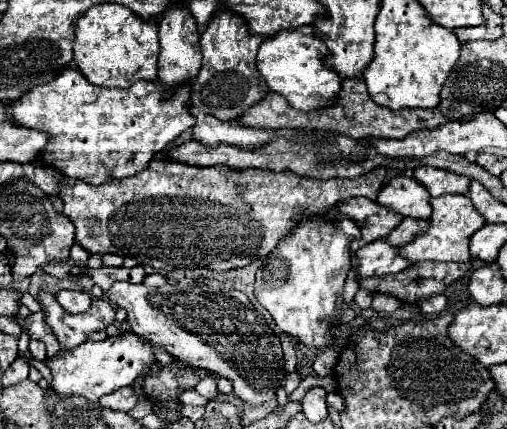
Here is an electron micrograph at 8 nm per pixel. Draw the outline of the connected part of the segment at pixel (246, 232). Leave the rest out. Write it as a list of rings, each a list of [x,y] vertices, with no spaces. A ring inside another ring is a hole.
[[[151,160],[147,170],[115,182],[105,182],[91,186],[87,182],[69,184],[67,178],[61,178],[61,200],[65,202],[63,214],[75,224],[75,242],[85,248],[89,254],[119,254],[131,256],[141,266],[151,266],[155,270],[173,272],[177,268],[207,268],[211,272],[229,272],[233,268],[243,268],[257,258],[265,258],[277,242],[291,232],[305,216],[305,212],[321,214],[353,196],[365,196],[375,200],[379,190],[395,176],[411,176],[411,170],[389,170],[377,168],[359,178],[301,178],[291,172],[271,172],[271,170],[233,170],[225,164],[211,168],[197,168],[175,160]]]

